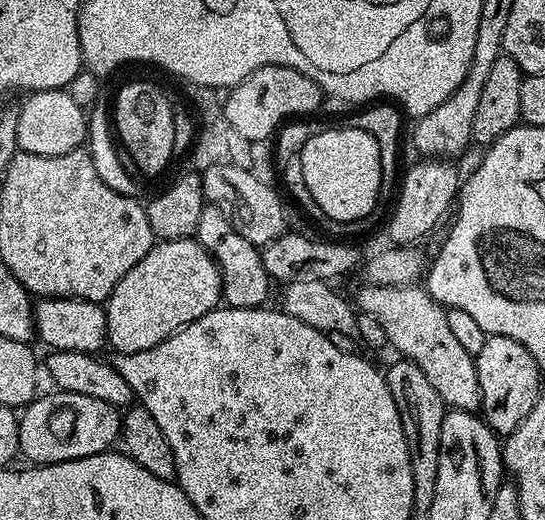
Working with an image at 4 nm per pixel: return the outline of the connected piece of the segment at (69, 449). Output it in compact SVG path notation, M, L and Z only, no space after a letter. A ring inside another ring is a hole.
M50 390L47 396L39 395L37 398L30 401L21 409L20 419L18 422L18 450L24 457L27 456L29 463L34 466L41 466L44 464L55 464L56 462L68 462L69 460L75 460L76 458L84 458L85 456L91 456L92 454L100 454L101 452L113 449L116 441L119 439L122 431L122 417L119 409L114 408L108 402L100 402L100 398L88 398L88 394L72 394L71 392L63 392L61 390Z

